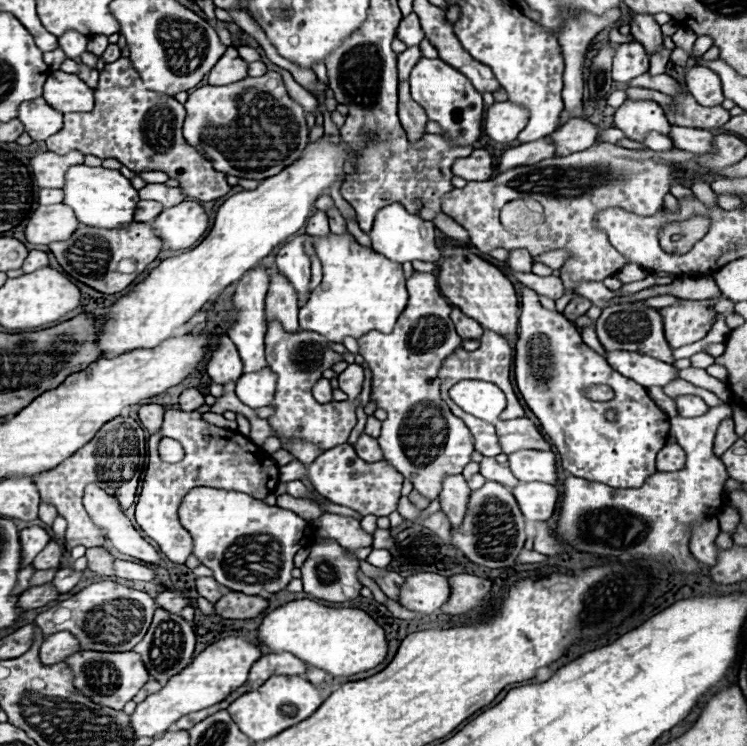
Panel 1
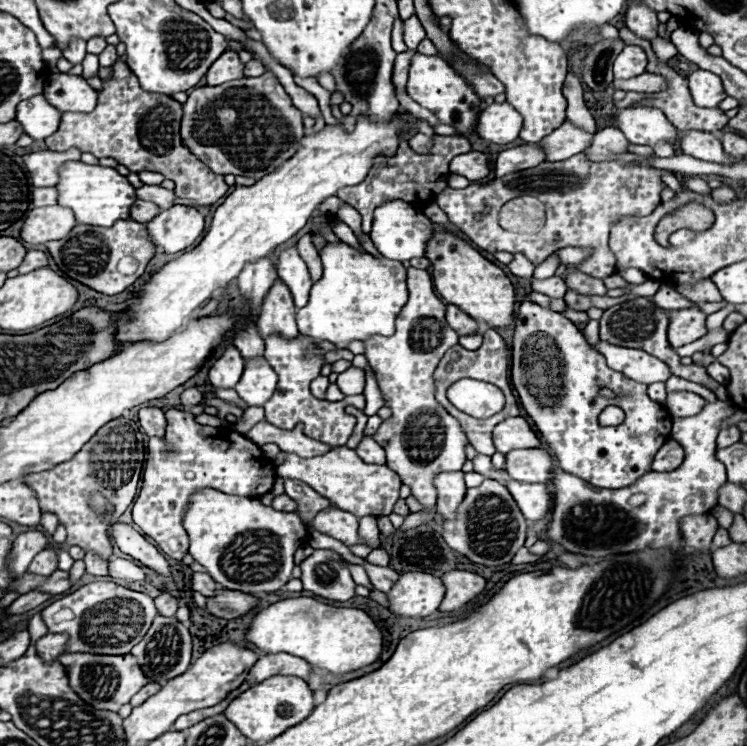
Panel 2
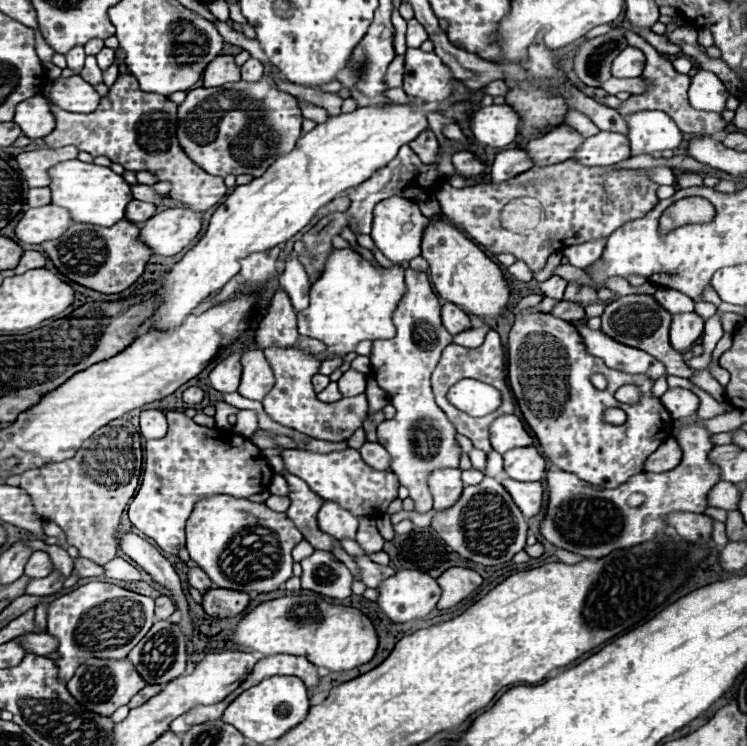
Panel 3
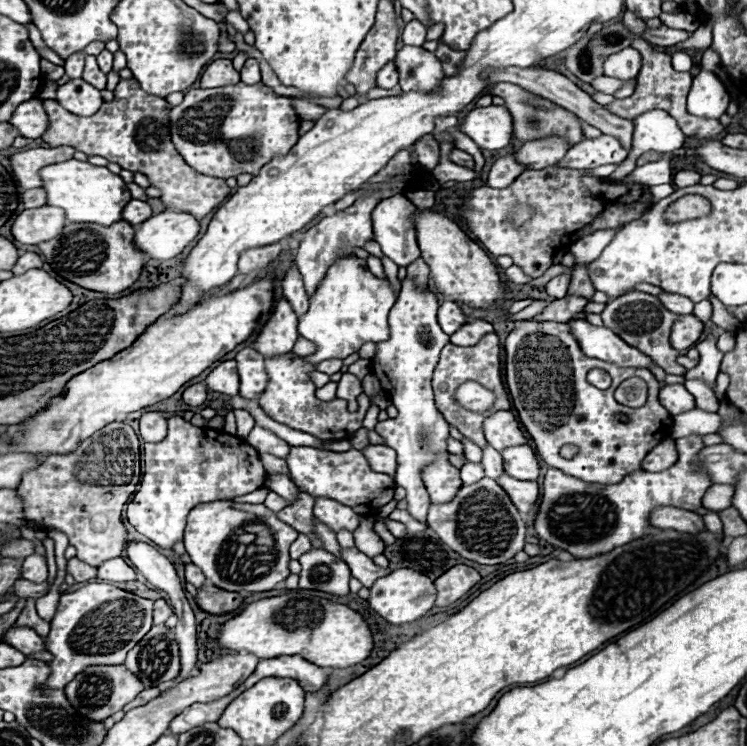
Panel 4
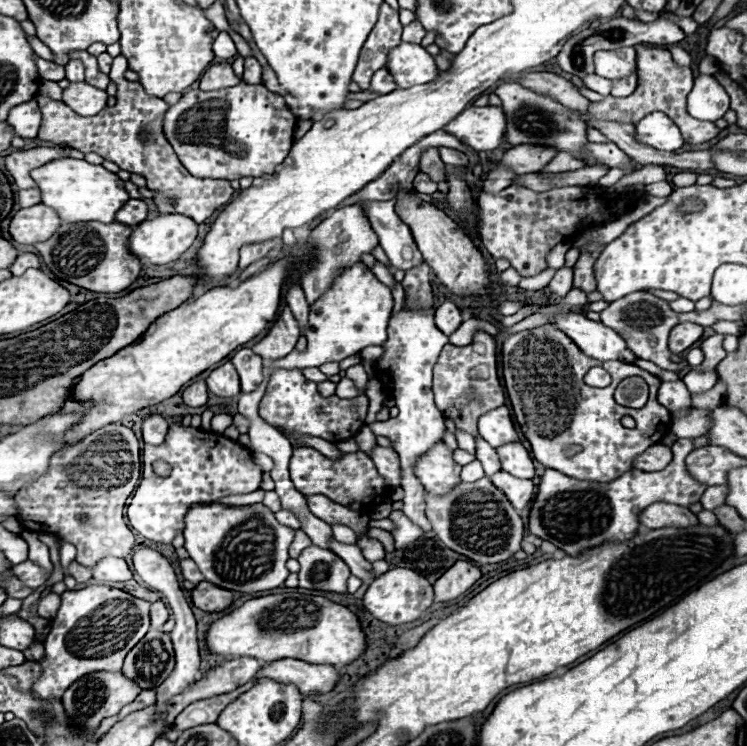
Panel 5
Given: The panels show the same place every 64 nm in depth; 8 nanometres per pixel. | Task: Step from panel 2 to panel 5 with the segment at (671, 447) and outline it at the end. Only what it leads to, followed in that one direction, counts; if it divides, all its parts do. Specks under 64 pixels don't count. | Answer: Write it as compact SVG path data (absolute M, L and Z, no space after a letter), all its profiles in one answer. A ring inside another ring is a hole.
M654 444L646 452L642 452L640 456L634 458L632 468L642 470L642 472L656 472L656 470L666 468L670 464L670 460L672 460L672 450L668 446Z

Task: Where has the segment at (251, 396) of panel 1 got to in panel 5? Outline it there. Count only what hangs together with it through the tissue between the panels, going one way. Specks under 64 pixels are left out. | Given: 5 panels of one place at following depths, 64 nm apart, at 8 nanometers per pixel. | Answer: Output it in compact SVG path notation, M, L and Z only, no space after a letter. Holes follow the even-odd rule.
M242 348L234 354L232 364L236 366L238 374L240 374L240 382L242 382L242 392L252 392L262 380L262 358L258 354L254 354L250 348Z

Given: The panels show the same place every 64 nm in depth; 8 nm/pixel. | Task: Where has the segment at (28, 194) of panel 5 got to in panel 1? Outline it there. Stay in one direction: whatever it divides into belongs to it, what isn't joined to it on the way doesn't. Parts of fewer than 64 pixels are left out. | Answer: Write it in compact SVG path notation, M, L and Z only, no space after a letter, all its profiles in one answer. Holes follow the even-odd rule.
M40 188L36 192L37 203L39 205L60 204L64 194L62 189L58 188Z

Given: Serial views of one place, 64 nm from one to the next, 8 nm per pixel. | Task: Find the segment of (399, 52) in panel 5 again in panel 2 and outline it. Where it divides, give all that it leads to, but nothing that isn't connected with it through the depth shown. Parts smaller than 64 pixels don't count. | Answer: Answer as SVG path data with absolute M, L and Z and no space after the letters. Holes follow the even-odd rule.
M416 52L412 56L406 92L420 106L432 110L442 124L454 126L458 130L458 136L470 136L474 132L476 120L478 120L478 114L480 114L482 100L466 84L466 80L446 60L442 60L440 56L424 56L420 52Z

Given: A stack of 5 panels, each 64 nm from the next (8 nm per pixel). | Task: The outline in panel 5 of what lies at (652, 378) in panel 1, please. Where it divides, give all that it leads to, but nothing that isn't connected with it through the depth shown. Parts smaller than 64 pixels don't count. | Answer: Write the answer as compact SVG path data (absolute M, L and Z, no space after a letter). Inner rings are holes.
M564 312L554 316L552 322L560 328L572 342L590 358L596 360L620 360L626 364L634 364L638 358L626 348L626 342L610 328L600 322L588 320L578 312Z

